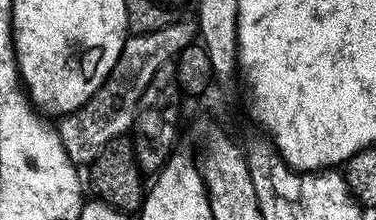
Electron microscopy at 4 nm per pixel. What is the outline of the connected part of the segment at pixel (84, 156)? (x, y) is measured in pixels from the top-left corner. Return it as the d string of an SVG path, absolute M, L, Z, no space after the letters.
M177 21L157 31L129 34L124 48L106 81L92 95L90 101L76 112L61 116L57 131L63 148L77 165L90 165L106 143L116 137L125 136L136 120L138 101L150 85L150 77L158 73L163 63L175 60L186 45L197 42L198 28L195 22Z

